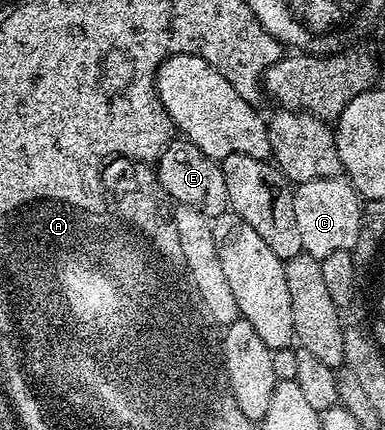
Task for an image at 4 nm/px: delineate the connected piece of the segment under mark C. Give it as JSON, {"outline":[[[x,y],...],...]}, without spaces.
{"outline":[[[343,177],[310,180],[295,187],[294,217],[302,235],[302,248],[315,258],[325,258],[330,252],[352,251],[358,244],[361,213],[362,199]]]}

